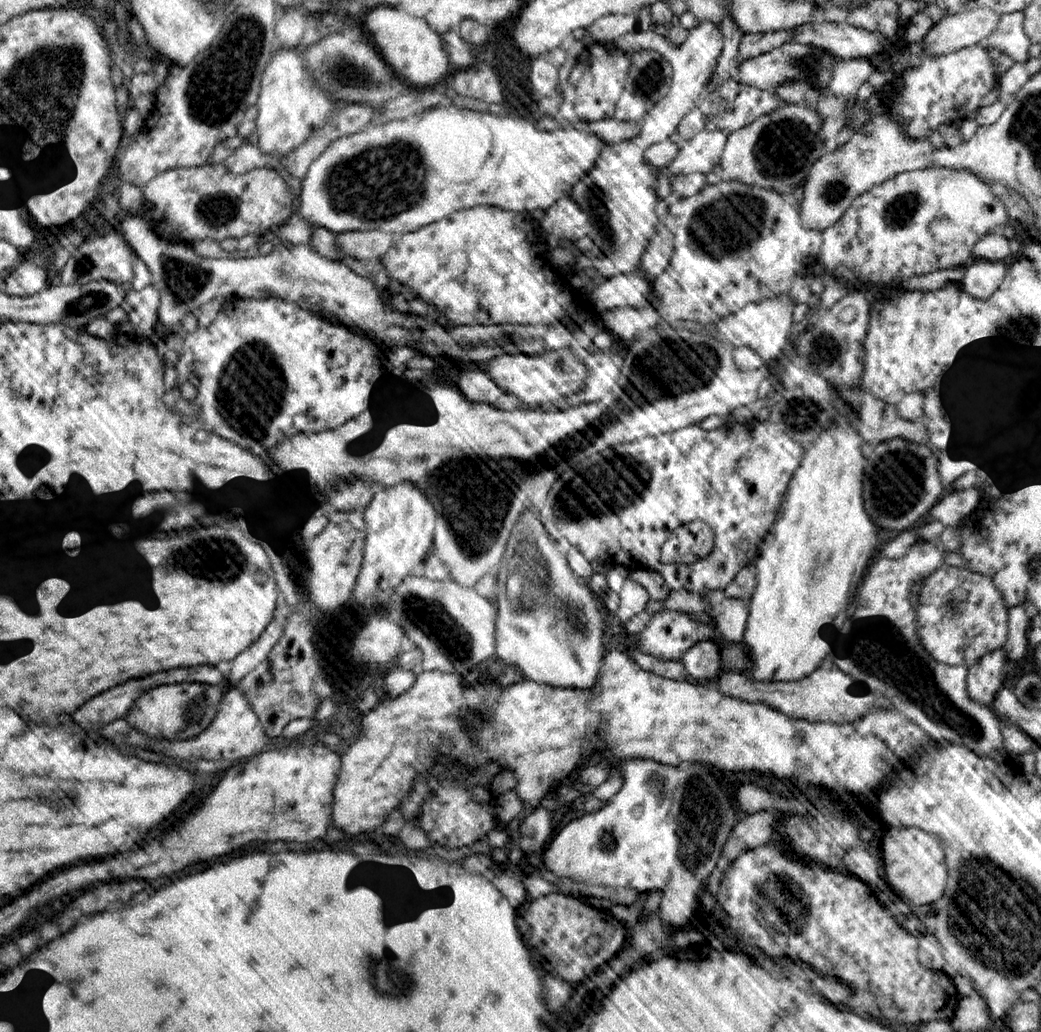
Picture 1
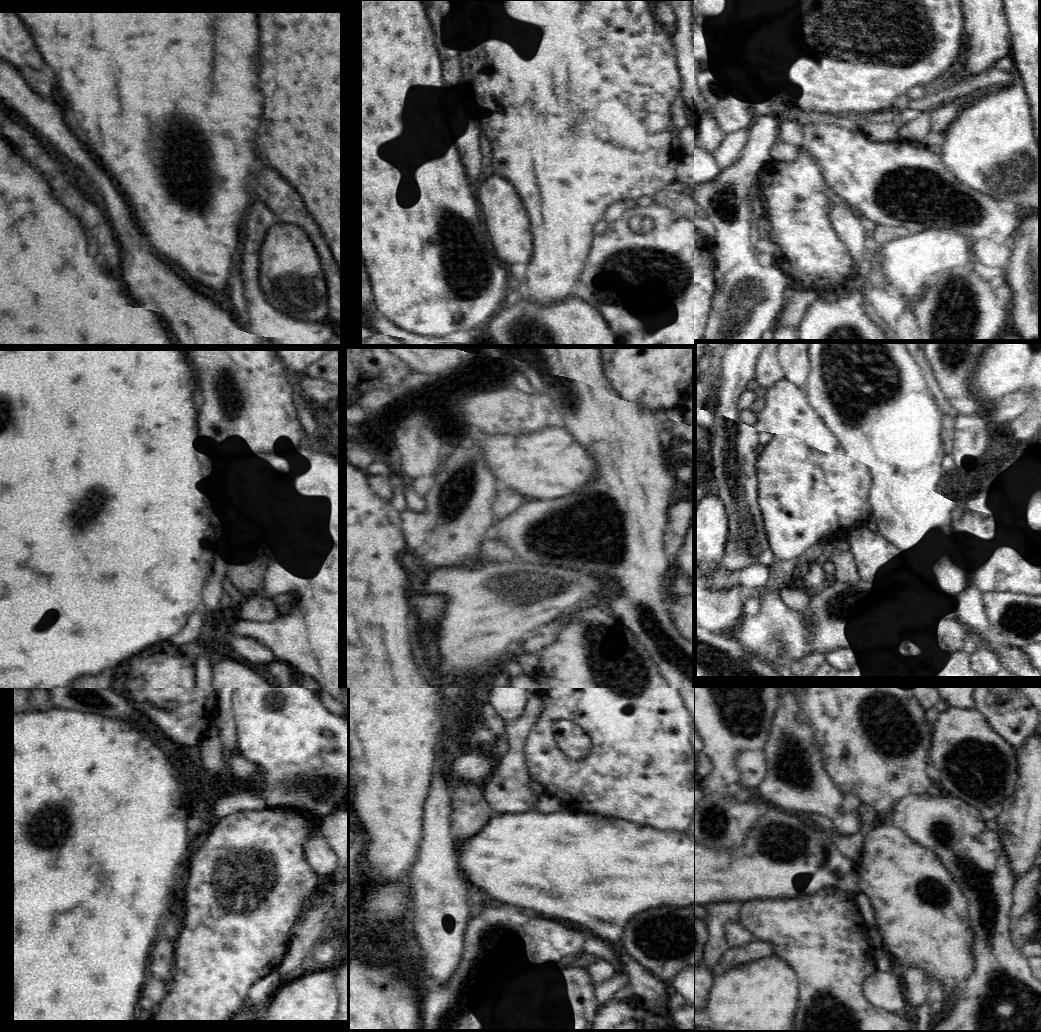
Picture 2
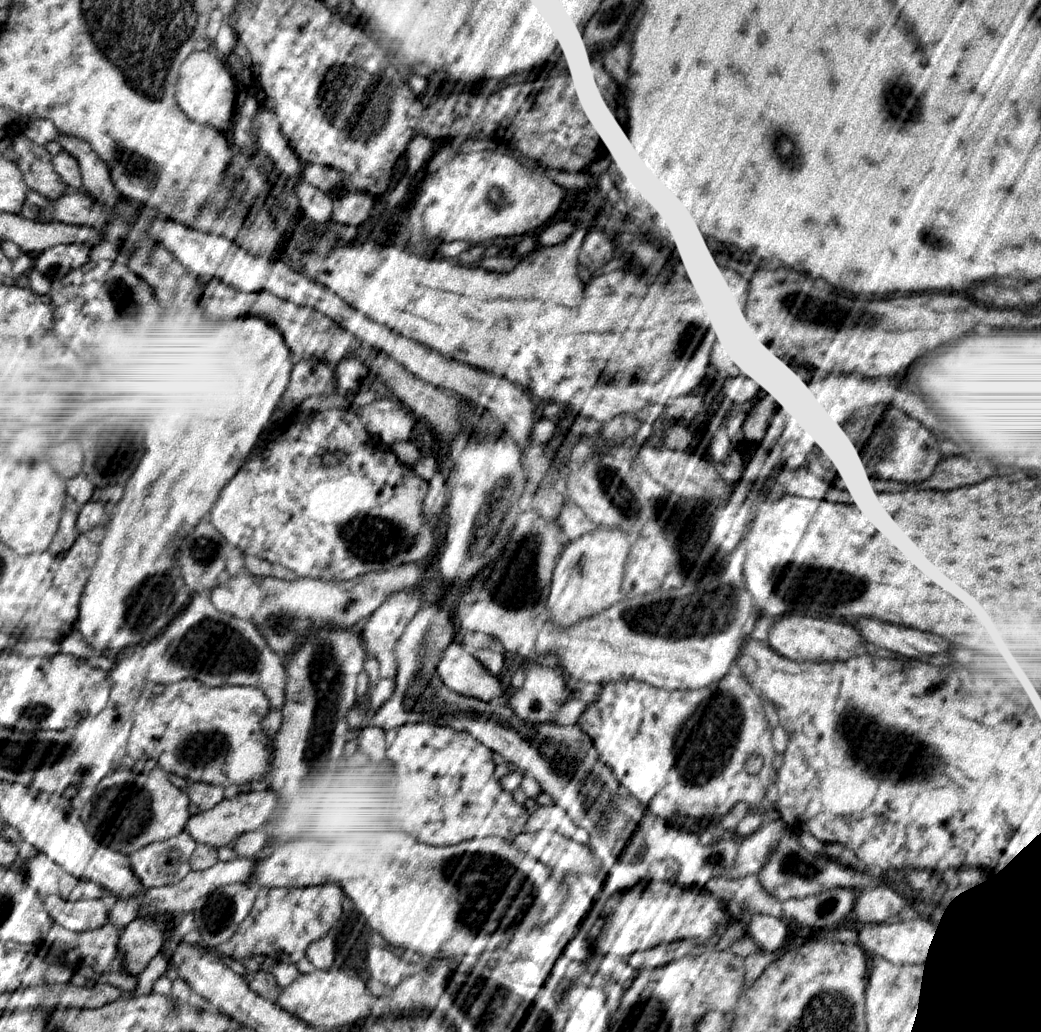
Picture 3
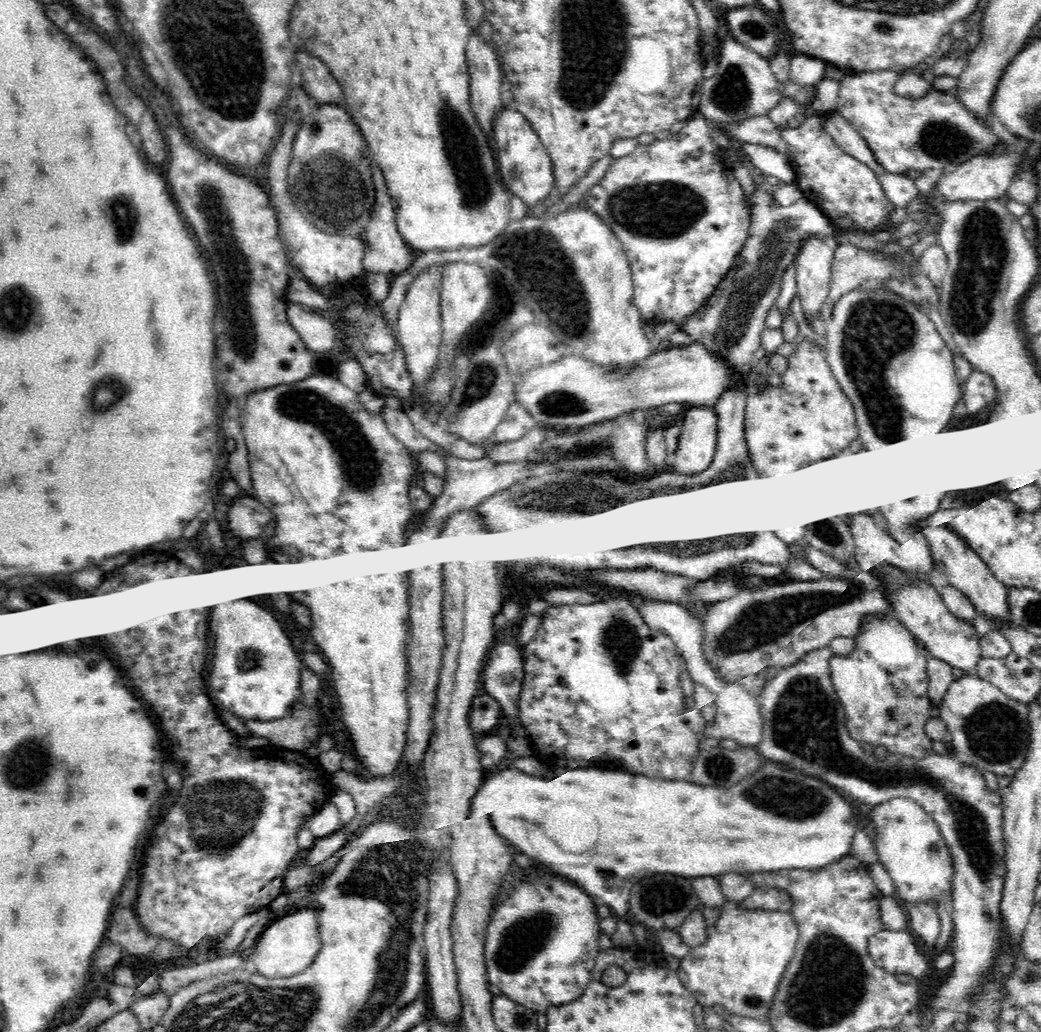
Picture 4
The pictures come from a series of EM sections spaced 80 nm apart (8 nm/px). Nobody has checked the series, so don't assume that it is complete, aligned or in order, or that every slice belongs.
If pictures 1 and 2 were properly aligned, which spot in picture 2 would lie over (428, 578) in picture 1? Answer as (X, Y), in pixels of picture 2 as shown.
(492, 498)

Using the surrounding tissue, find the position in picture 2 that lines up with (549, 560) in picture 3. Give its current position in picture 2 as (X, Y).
(558, 509)

